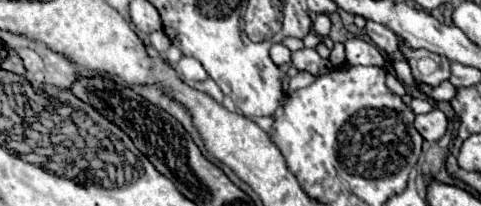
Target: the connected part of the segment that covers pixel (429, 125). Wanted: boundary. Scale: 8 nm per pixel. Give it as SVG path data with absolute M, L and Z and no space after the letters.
M434 109L434 111L426 113L426 115L416 115L414 125L416 125L418 133L426 141L438 141L446 133L448 119L446 119L446 115L440 109Z

